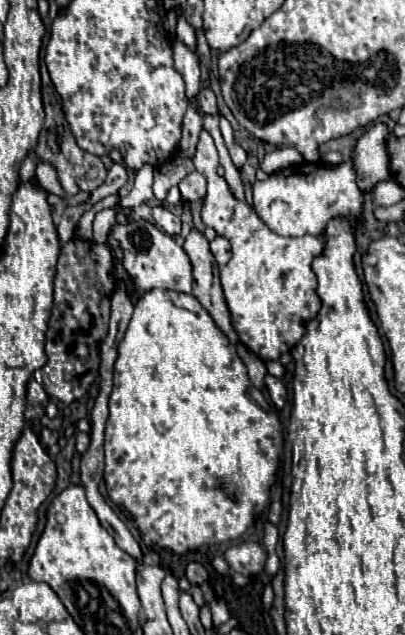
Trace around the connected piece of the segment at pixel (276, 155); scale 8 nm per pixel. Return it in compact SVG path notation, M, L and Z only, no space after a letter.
M281 147L281 149L275 149L275 151L271 151L271 153L265 155L265 159L261 163L261 169L267 175L271 175L271 173L275 173L279 169L297 165L301 161L303 161L303 157L301 157L301 153L297 149L293 149L293 147Z

